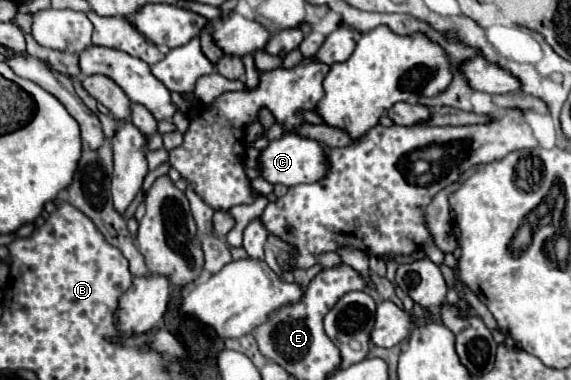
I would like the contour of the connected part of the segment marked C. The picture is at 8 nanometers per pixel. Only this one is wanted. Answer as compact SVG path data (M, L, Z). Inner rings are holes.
M285 134L279 140L271 140L265 150L261 150L259 158L259 172L261 176L271 184L285 184L285 186L297 186L297 184L311 184L319 178L323 178L327 166L325 166L325 152L323 146L315 140L301 138L297 134Z

